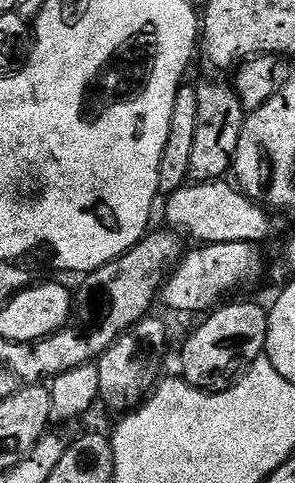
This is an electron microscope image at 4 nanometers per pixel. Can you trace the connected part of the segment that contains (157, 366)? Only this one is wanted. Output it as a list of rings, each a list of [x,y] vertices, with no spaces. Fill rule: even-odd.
[[[151,314],[132,326],[96,361],[100,374],[98,395],[101,403],[106,403],[117,414],[129,414],[139,407],[163,375],[162,360],[158,356],[166,352],[166,324],[157,320],[156,316]]]

